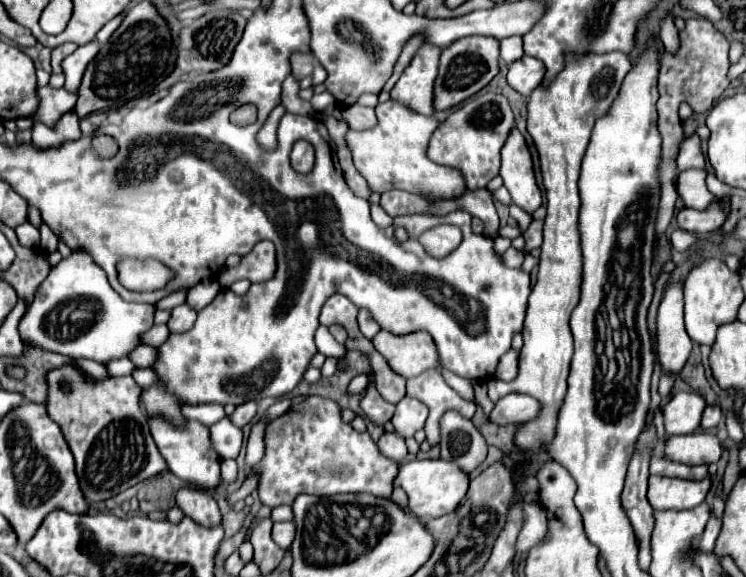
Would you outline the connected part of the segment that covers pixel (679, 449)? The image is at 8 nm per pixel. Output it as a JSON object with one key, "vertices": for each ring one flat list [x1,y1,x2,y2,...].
{"vertices":[[691,433,681,437,667,437,663,441,663,455,675,463,699,465,699,463,717,463,721,457,721,443,711,433]]}

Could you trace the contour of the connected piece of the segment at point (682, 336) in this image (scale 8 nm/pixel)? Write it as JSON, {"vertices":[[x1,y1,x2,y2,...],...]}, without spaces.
{"vertices":[[671,283,657,313,657,345,663,371,681,371,693,341,683,327,683,285]]}

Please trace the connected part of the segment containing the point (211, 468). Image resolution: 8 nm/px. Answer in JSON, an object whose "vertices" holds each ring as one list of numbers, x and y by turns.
{"vertices":[[147,415,147,423,171,473,175,473,187,485,199,489,215,489,221,485,221,457,211,447,210,434,206,426,194,420,187,420,186,426,180,429,162,417,153,417,153,415]]}

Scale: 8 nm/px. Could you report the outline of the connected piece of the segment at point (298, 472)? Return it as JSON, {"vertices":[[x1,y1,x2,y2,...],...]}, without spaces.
{"vertices":[[309,397,303,403,291,405,291,409,283,417,275,419,267,427,265,457,253,467,253,471,261,475,259,497,263,505,269,505,269,507,291,505,295,495,299,493,311,493,317,497,331,497,339,493,369,493,375,497,389,499,397,469,399,465,395,465,395,461,379,453,375,441,369,437,367,431,359,433,351,425,343,423,339,417,339,405,323,397]]}

